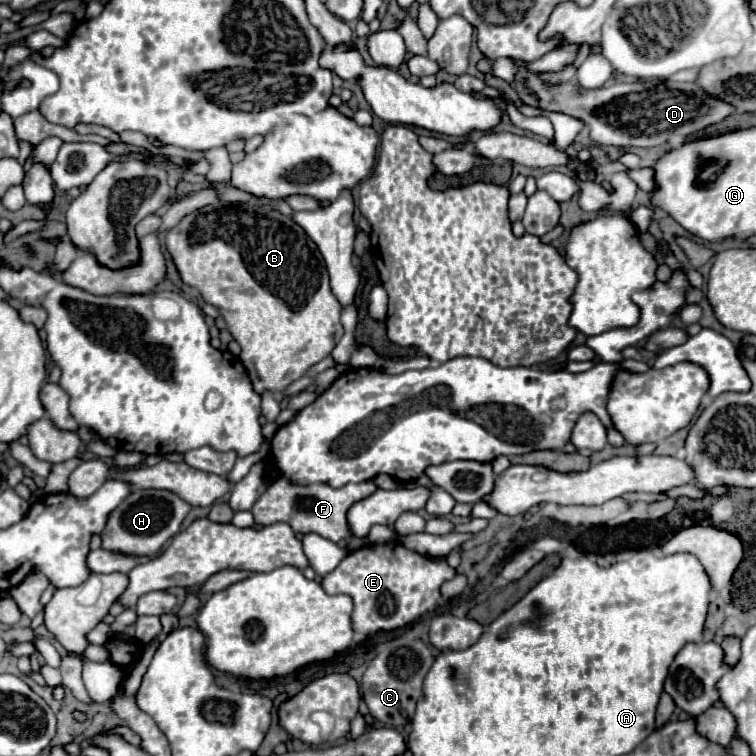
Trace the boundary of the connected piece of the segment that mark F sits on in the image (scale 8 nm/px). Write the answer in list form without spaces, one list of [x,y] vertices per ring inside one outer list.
[[[281,477],[273,481],[269,489],[261,493],[261,497],[255,501],[251,513],[255,515],[255,523],[259,525],[273,525],[273,523],[289,523],[295,533],[317,533],[333,543],[339,543],[341,539],[351,537],[351,529],[347,523],[347,511],[353,503],[369,497],[375,491],[373,481],[363,481],[363,483],[349,483],[339,489],[333,489],[325,483],[317,485],[295,485],[287,477]]]

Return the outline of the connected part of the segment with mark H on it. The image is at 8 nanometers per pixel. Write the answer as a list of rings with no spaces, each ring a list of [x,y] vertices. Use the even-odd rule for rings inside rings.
[[[133,489],[129,497],[109,513],[105,529],[101,533],[101,547],[131,557],[155,557],[161,553],[163,545],[181,529],[181,523],[189,511],[191,505],[171,491]]]

